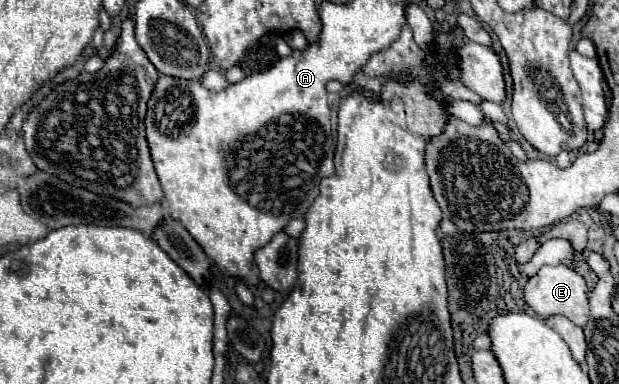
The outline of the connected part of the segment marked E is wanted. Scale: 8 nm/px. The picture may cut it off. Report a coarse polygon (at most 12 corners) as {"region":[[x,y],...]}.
{"region":[[564,264],[542,266],[524,300],[540,318],[588,322],[588,286]]}

